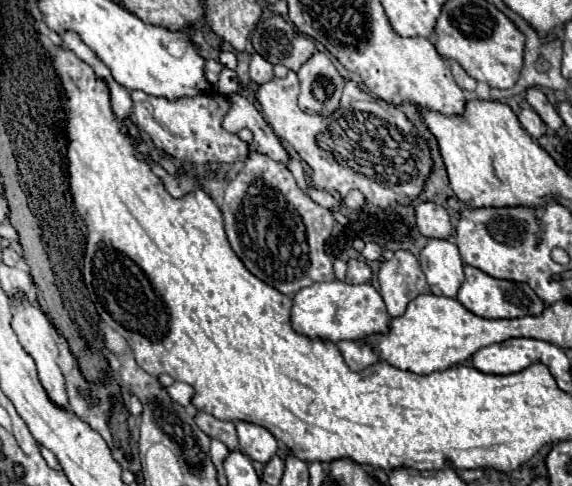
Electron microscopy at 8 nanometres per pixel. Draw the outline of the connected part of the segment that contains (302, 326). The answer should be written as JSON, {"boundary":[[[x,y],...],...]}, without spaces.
{"boundary":[[[333,280],[333,282],[311,284],[295,294],[291,310],[291,326],[309,338],[325,338],[331,342],[365,340],[373,334],[387,334],[389,316],[381,294],[371,284],[351,286],[347,282]]]}

